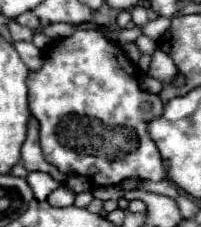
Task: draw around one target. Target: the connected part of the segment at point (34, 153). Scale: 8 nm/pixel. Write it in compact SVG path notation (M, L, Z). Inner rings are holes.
M30 117L30 123L28 123L28 137L22 145L22 163L26 165L28 171L44 171L44 173L50 173L58 183L66 183L66 175L54 165L46 163L42 157L42 149L38 145L38 119L36 117Z

